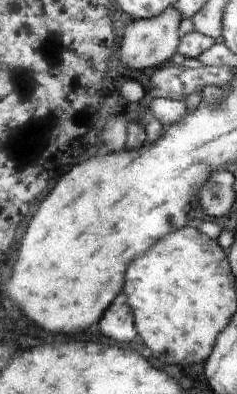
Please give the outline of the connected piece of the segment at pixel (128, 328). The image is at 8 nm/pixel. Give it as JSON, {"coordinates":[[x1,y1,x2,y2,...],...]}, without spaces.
{"coordinates":[[119,295,119,299,113,301,115,307,103,315,103,323,99,323,99,329,105,337,117,341,117,343,129,343,137,337,137,329,133,323,131,309,125,303,125,295]]}

